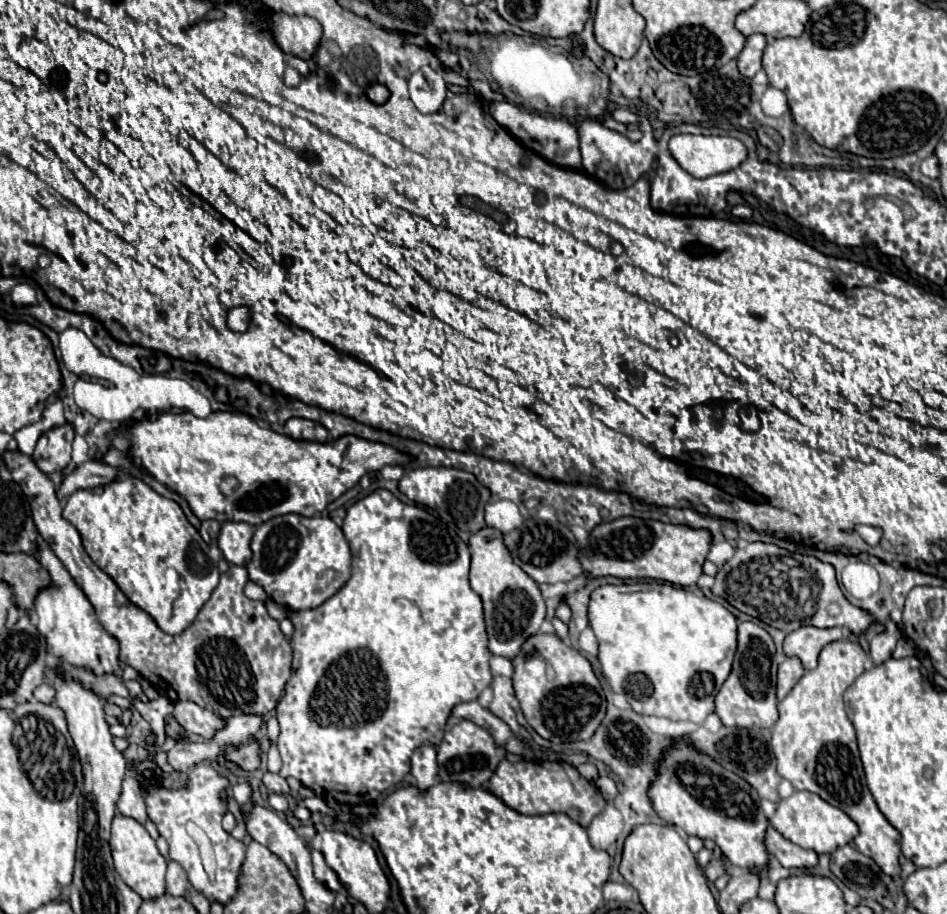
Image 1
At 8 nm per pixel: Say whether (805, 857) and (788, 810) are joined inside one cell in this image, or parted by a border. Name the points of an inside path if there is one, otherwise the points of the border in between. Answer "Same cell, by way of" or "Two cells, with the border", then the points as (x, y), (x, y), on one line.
Two cells, with the border (770, 825), (775, 827), (792, 843), (796, 843), (796, 845), (800, 845), (804, 849), (813, 849), (815, 854), (819, 855)

